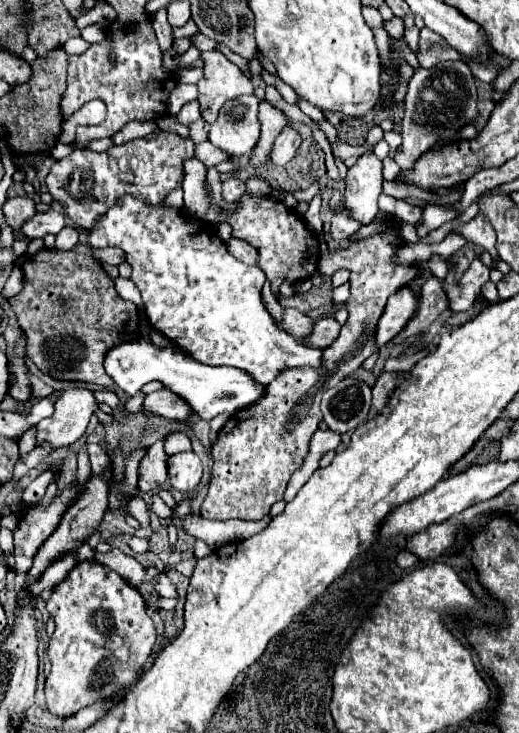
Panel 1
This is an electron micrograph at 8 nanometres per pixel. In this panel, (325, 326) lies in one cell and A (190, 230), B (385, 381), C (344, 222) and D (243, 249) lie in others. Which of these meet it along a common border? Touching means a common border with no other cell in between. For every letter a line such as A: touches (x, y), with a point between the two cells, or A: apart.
A: touches (313, 347)
B: apart
C: apart
D: apart

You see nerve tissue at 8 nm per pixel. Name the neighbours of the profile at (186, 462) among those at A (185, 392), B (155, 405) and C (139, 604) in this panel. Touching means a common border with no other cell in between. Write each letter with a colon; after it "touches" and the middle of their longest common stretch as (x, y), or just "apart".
A: apart
B: apart
C: apart

